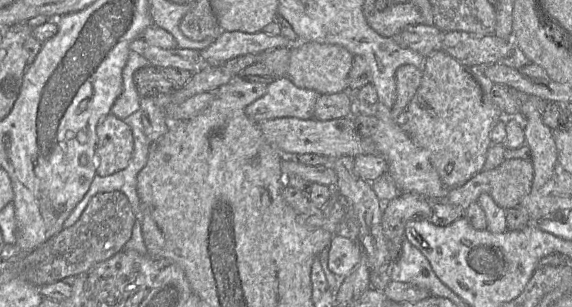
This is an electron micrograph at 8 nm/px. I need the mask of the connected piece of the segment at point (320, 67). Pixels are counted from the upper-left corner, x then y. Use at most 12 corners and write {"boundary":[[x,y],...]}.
{"boundary":[[301,41],[287,76],[320,95],[348,90],[353,54]]}

